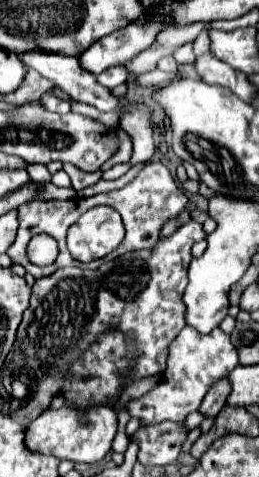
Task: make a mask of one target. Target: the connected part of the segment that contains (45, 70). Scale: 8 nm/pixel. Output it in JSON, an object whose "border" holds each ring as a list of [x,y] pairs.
{"border":[[[28,50],[20,54],[22,62],[28,68],[34,68],[44,78],[52,80],[74,100],[96,106],[98,110],[114,110],[116,98],[108,88],[98,84],[96,76],[88,76],[88,72],[80,72],[80,62],[74,56],[60,56],[44,50]]]}

